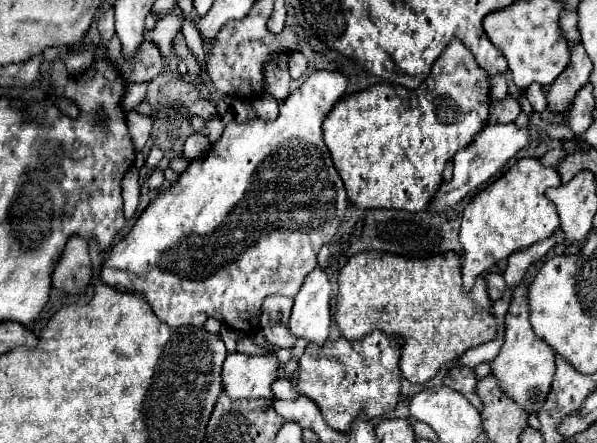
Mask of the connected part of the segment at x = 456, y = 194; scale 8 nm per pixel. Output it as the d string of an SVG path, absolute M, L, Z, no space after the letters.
M488 123L474 137L474 141L472 141L472 145L468 145L468 149L462 149L460 153L456 153L456 157L454 157L454 177L448 185L440 185L436 197L430 203L430 209L432 211L442 211L442 209L452 207L458 201L462 201L468 191L476 189L486 179L496 175L506 165L506 161L516 155L516 151L520 151L528 145L528 141L530 141L528 127L518 127L516 123L498 123L498 125Z

